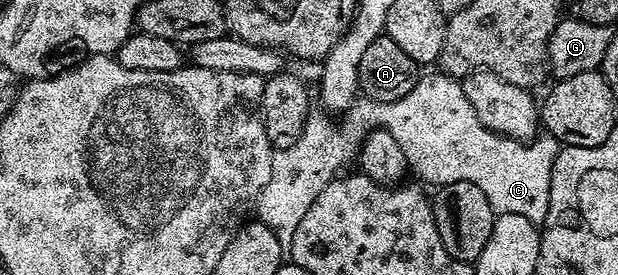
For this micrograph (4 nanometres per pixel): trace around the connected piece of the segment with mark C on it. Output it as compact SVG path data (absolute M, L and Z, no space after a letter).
M439 70L432 71L429 76L421 75L416 81L414 90L410 90L410 94L406 94L401 100L378 104L367 98L357 99L343 117L344 129L341 132L335 132L322 117L316 114L309 115L298 142L294 142L289 148L279 149L273 155L270 182L266 182L262 194L254 202L254 216L256 212L255 219L265 224L274 234L274 238L278 238L281 249L291 249L294 230L298 230L298 222L302 222L306 210L310 210L314 198L318 198L318 194L330 181L337 179L341 171L339 168L343 164L348 164L351 160L353 163L357 159L360 143L372 131L374 125L394 134L398 146L402 146L402 154L406 154L409 169L413 173L417 172L425 180L423 181L425 185L443 186L463 180L474 182L474 186L478 186L478 190L486 194L493 212L518 214L522 218L528 218L537 226L543 225L550 206L550 178L554 158L562 147L560 141L550 135L540 134L525 142L491 132L489 128L482 126L478 114L474 114L474 106L470 106L470 98L466 98L463 83L455 76L445 76Z

